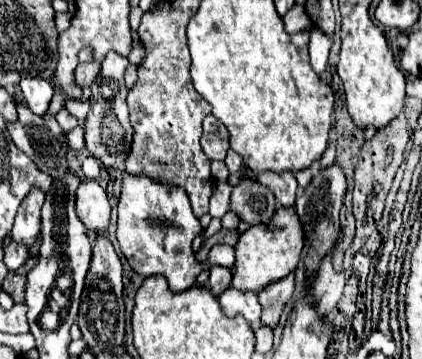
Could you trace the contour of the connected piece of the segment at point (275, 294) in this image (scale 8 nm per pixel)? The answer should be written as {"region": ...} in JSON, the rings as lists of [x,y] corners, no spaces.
{"region":[[[294,273],[286,275],[284,279],[278,279],[276,283],[268,283],[268,287],[262,287],[258,291],[260,305],[262,305],[262,323],[268,327],[276,327],[280,313],[284,305],[294,295]]]}

